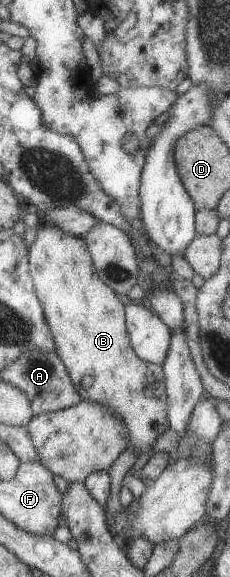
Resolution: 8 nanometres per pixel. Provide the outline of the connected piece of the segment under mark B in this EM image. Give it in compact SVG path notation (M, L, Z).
M43 219L36 227L36 236L34 241L29 245L28 270L32 279L34 292L36 293L37 299L41 302L43 315L45 316L47 325L49 326L52 338L54 339L55 353L63 362L70 380L72 381L73 387L77 390L77 393L81 396L82 400L97 402L98 404L109 406L121 418L121 421L125 424L128 431L129 441L127 448L131 448L137 455L141 452L147 451L154 443L155 438L160 435L160 433L167 432L169 429L169 426L167 425L168 405L166 402L164 373L162 366L147 363L135 355L135 352L131 347L129 336L126 332L124 318L125 300L118 296L110 287L107 287L107 285L99 279L99 276L93 267L88 249L86 248L85 240L81 236L76 236L68 231L63 231L60 227L57 227L55 224Z

